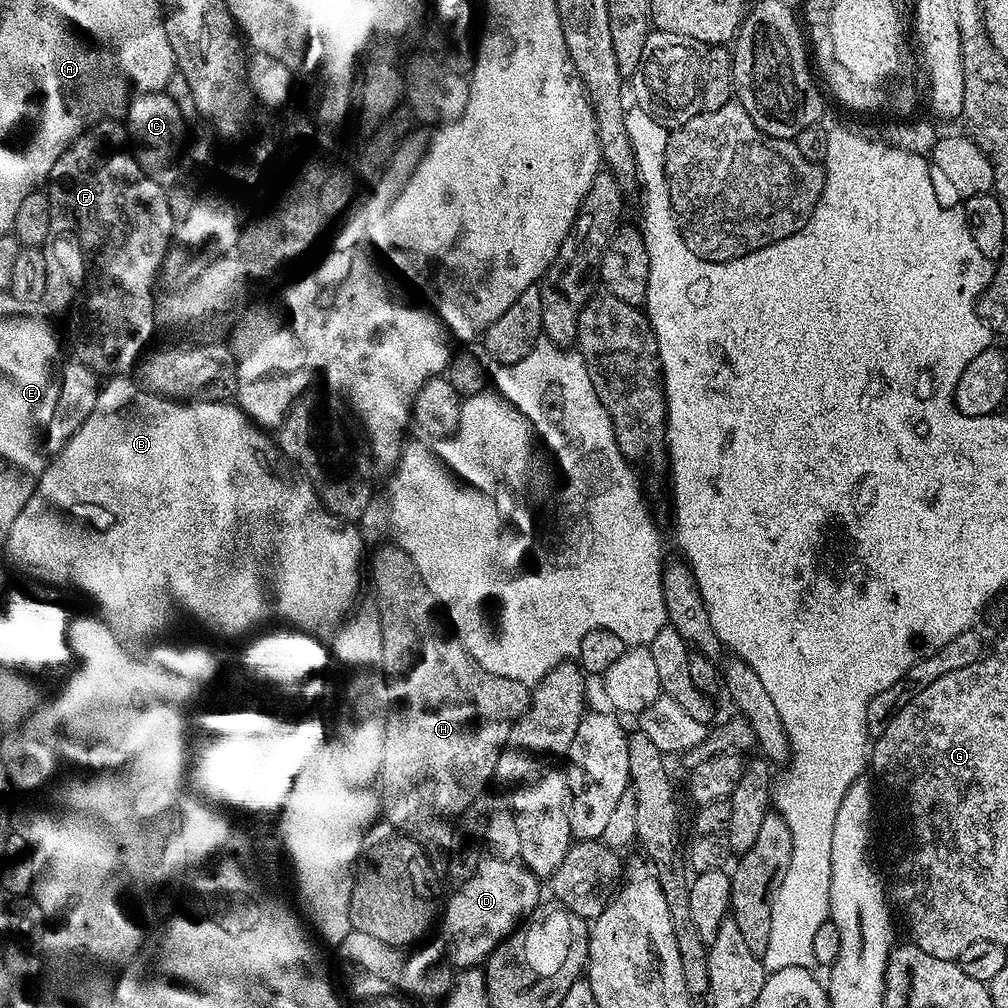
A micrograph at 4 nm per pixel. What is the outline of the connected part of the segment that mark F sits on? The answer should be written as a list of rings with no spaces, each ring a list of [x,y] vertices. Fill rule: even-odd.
[[[109,118],[101,120],[100,123],[91,125],[88,131],[83,132],[67,150],[54,162],[54,170],[46,184],[46,193],[50,204],[50,230],[46,238],[43,250],[46,258],[46,290],[42,301],[43,307],[48,307],[58,319],[64,323],[68,331],[68,340],[72,343],[71,355],[82,361],[90,370],[94,370],[101,378],[123,376],[131,373],[131,368],[137,367],[138,361],[145,355],[147,344],[151,342],[152,335],[158,331],[156,317],[154,315],[157,307],[157,297],[152,297],[156,292],[156,280],[161,279],[164,260],[168,256],[168,250],[174,243],[174,217],[170,210],[168,192],[165,185],[148,176],[144,167],[136,160],[133,145],[130,143],[130,132],[119,119]]]

